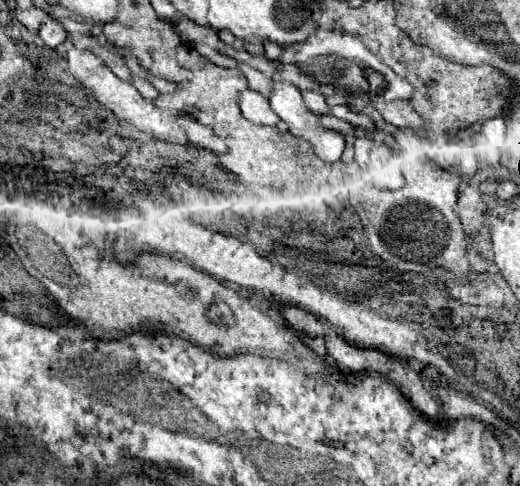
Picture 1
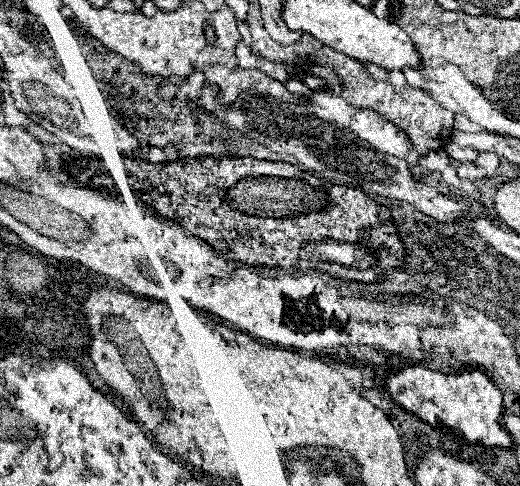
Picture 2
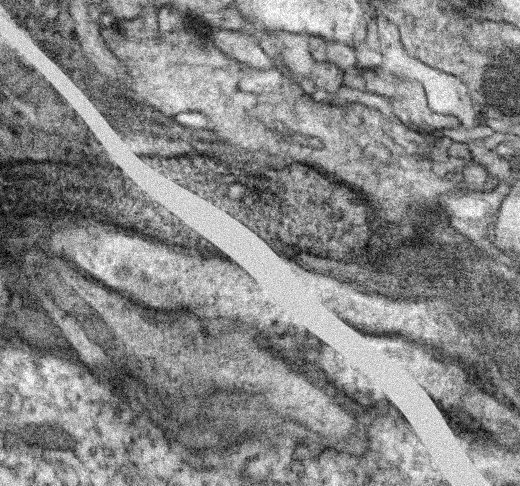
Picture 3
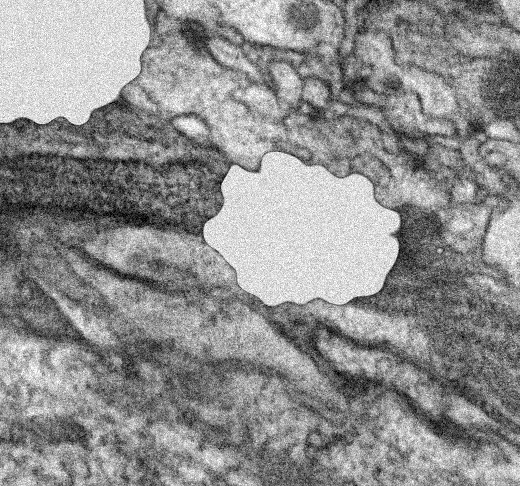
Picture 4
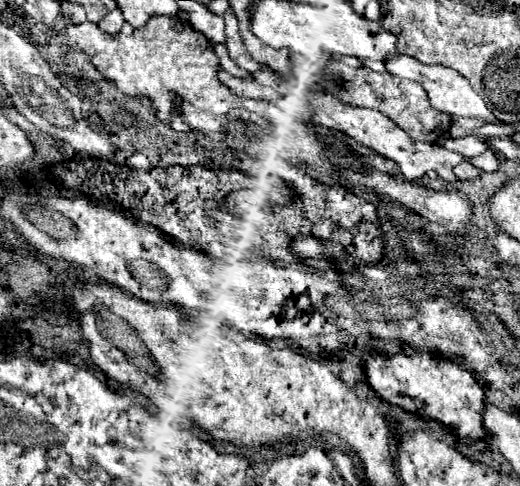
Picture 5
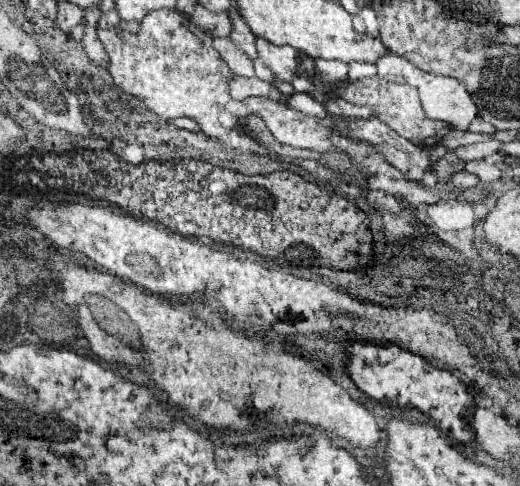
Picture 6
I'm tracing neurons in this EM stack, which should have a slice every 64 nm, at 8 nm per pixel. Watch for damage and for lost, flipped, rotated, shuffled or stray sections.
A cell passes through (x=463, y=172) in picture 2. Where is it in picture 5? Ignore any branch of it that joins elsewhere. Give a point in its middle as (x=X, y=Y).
(x=466, y=172)

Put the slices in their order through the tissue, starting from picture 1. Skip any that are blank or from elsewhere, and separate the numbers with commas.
1, 4, 3, 6, 5, 2

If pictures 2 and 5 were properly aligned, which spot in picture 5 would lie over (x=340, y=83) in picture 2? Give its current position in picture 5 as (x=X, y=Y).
(x=328, y=80)

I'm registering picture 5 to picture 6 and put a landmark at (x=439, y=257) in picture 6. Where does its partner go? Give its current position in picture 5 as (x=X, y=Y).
(x=442, y=250)

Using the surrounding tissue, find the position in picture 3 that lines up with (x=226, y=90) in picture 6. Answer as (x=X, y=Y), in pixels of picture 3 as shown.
(x=234, y=82)

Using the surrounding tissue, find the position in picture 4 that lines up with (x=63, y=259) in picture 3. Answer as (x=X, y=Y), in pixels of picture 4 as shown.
(x=72, y=250)

